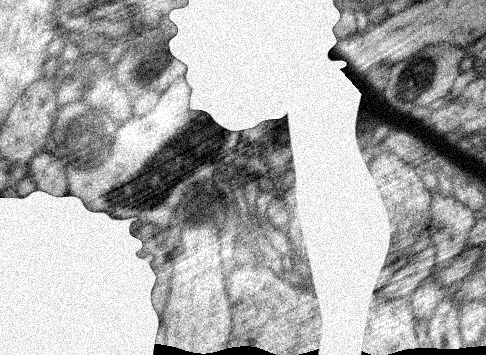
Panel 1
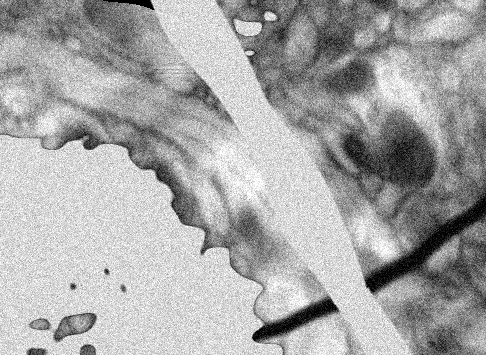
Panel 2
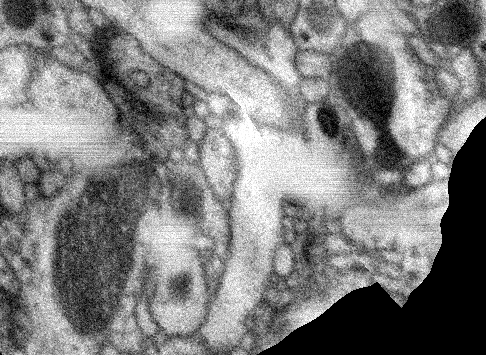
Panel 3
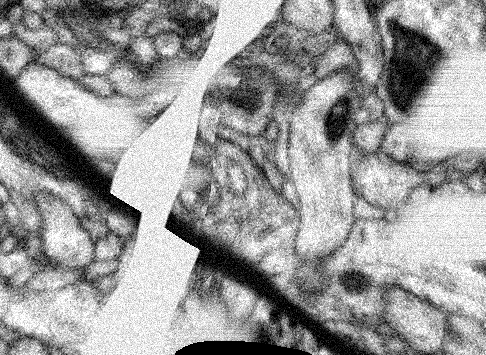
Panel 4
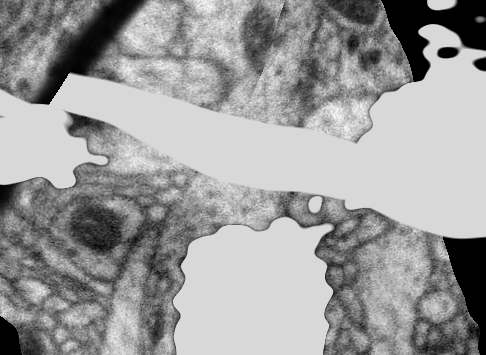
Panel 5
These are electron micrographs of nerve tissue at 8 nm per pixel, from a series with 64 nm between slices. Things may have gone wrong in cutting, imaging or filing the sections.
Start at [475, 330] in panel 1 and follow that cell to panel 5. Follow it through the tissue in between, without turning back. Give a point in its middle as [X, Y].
[437, 306]

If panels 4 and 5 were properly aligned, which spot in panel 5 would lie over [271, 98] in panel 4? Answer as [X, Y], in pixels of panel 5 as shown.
[91, 203]

